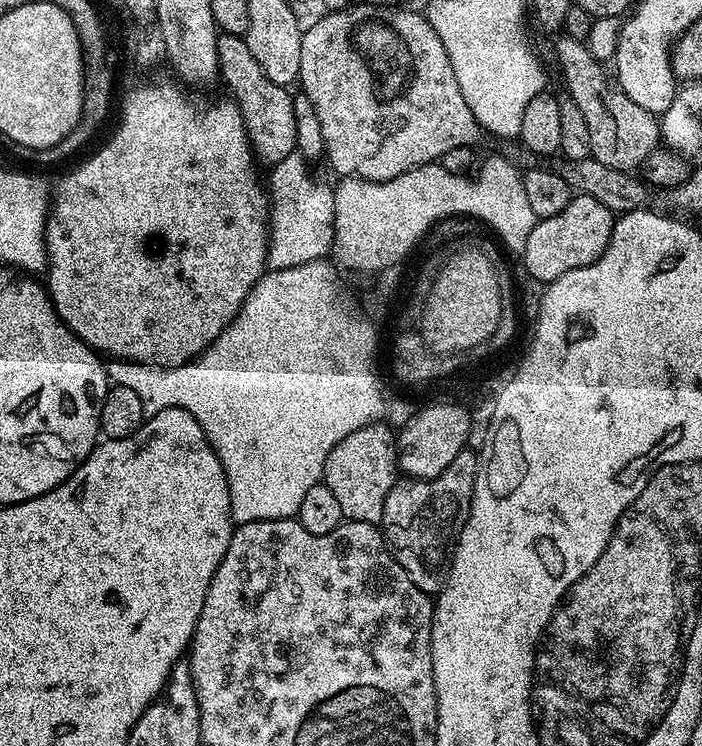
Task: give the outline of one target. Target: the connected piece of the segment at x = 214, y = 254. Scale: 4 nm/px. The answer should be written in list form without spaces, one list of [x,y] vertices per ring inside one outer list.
[[[175,79],[172,80],[144,84],[125,98],[124,113],[112,140],[106,141],[89,160],[82,161],[69,176],[62,177],[57,188],[55,185],[50,196],[48,221],[44,223],[44,245],[48,255],[46,291],[58,318],[62,318],[64,325],[101,357],[162,368],[190,363],[206,351],[238,315],[251,288],[266,271],[269,231],[269,195],[265,181],[256,173],[258,160],[248,141],[240,107],[231,98],[216,100],[213,104],[196,101],[183,92],[185,89]]]

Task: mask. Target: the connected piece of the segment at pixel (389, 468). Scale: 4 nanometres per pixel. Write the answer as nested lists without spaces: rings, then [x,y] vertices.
[[[373,422],[354,430],[330,454],[324,463],[322,483],[338,498],[345,520],[379,525],[386,496],[398,479],[398,436],[384,422]]]

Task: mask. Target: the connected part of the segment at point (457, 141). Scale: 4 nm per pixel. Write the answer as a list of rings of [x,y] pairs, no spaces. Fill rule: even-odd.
[[[357,4],[336,11],[325,11],[321,20],[303,29],[300,37],[300,78],[298,81],[303,95],[314,102],[314,111],[318,113],[318,123],[322,126],[324,139],[324,156],[332,163],[337,177],[355,176],[358,179],[382,182],[390,178],[398,178],[398,174],[406,174],[406,170],[414,170],[423,164],[439,161],[450,150],[476,146],[482,137],[480,123],[474,118],[470,106],[466,106],[466,98],[462,98],[462,86],[458,86],[458,78],[454,78],[454,66],[450,66],[450,58],[446,54],[446,46],[442,46],[442,38],[434,34],[434,26],[430,26],[427,15],[407,12],[404,8],[383,8],[380,4]]]

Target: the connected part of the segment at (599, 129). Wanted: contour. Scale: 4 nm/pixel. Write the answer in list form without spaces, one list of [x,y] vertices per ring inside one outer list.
[[[567,34],[561,36],[556,44],[556,64],[568,91],[565,92],[567,99],[576,103],[578,110],[582,110],[582,118],[586,118],[586,127],[590,130],[591,159],[623,172],[639,169],[646,154],[661,143],[659,119],[653,113],[642,110],[638,102],[630,102],[628,95],[613,86],[610,80],[608,85],[600,69],[603,67],[592,56],[585,41],[575,40]]]

